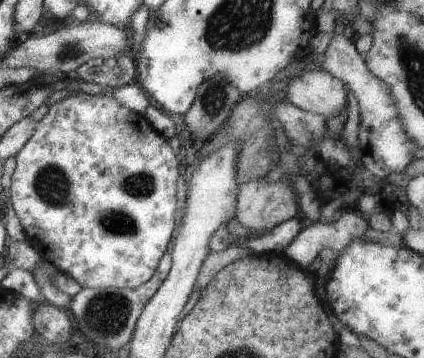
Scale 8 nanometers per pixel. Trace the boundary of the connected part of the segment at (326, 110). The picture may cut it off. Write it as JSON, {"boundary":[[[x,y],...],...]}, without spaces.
{"boundary":[[[319,68],[293,76],[283,89],[283,97],[295,107],[327,119],[345,108],[346,97],[340,78]]]}

